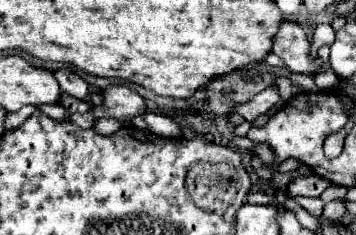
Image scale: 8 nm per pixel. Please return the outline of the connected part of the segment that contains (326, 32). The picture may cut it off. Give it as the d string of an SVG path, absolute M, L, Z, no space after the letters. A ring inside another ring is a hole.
M328 22L318 24L318 26L316 26L316 30L314 30L314 36L312 36L310 57L318 64L322 63L323 61L321 58L316 57L318 48L320 48L322 44L332 44L332 42L334 42L334 30L332 30L332 26L330 26Z

